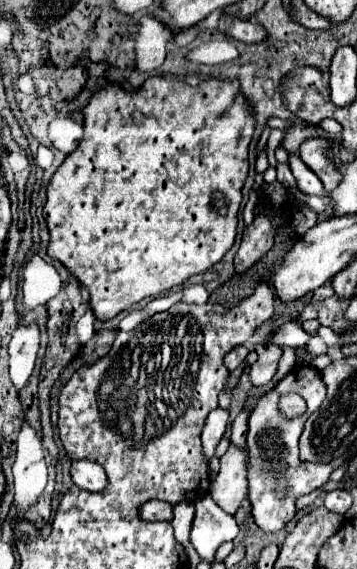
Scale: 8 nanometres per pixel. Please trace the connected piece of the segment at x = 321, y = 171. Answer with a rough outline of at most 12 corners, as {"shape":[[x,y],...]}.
{"shape":[[307,139],[299,155],[329,195],[341,175],[327,141]]}

